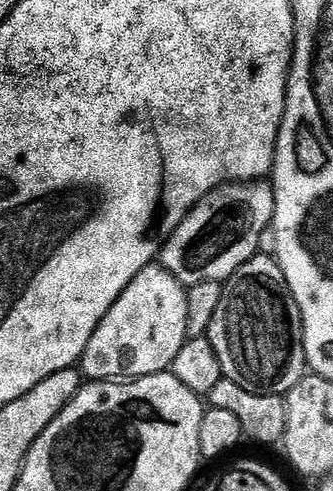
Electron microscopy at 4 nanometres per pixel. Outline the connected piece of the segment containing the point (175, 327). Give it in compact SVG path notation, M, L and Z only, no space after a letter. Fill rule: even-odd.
M151 265L145 267L130 282L128 289L120 293L112 309L108 309L84 349L80 370L90 381L129 381L149 375L161 375L173 368L176 353L180 353L186 341L186 291L169 271L163 270L160 265Z

